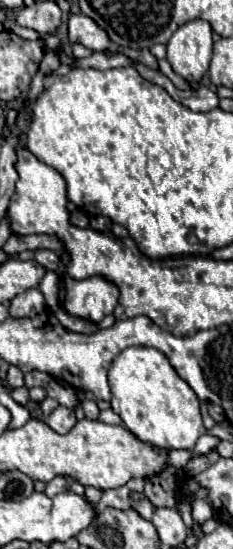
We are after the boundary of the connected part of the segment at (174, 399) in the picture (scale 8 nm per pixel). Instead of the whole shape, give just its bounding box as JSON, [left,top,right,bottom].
[108,347,206,449]

